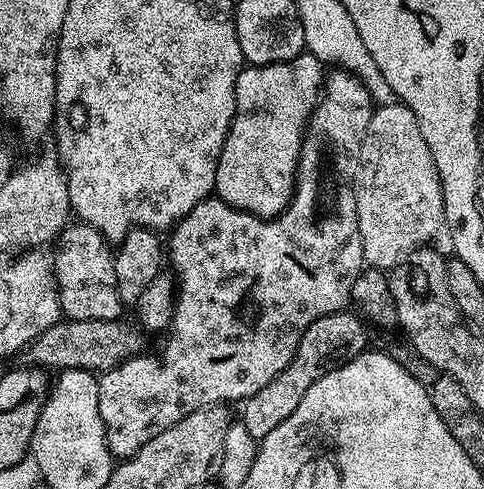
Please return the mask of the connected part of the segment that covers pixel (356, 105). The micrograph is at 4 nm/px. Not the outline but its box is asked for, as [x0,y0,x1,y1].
[98,70,376,458]

